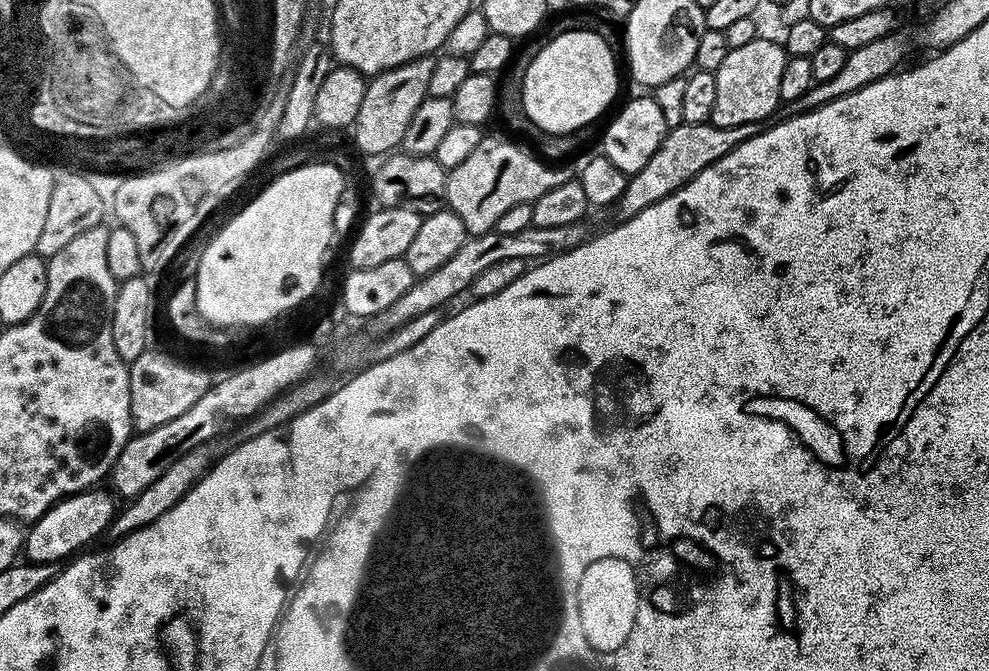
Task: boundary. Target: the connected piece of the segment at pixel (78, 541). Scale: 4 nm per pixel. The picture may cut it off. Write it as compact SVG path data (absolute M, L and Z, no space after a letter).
M89 490L79 492L78 495L67 496L46 514L40 516L27 529L23 555L34 564L56 564L61 562L60 560L67 561L75 557L81 550L89 547L87 544L91 540L98 539L103 532L107 533L118 515L117 497L111 491L110 493L100 491L104 490Z

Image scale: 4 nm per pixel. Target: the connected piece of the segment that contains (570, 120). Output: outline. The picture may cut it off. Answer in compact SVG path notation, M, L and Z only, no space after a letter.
M599 36L598 38L590 38L590 58L584 58L584 62L568 62L566 72L531 72L526 69L524 71L524 85L522 85L522 107L524 112L544 132L579 132L587 129L587 124L594 123L611 106L612 99L616 96L616 64L618 64L617 57L613 56L610 46L606 46L606 42Z

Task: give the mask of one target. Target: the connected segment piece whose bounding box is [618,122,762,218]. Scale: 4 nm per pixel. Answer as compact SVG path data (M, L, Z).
M711 122L706 124L683 124L669 128L662 140L662 146L654 152L650 162L642 166L642 170L631 173L628 185L618 201L620 216L627 218L646 210L646 206L654 206L654 202L662 202L670 194L674 194L682 186L690 183L706 166L718 162L730 150L754 138L762 131L759 123L738 126L716 126Z

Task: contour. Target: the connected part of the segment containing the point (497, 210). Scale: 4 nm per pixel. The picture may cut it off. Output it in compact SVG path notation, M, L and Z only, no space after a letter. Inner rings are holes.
M482 138L477 148L459 166L454 166L448 172L447 207L462 218L462 226L466 226L471 235L480 236L483 232L493 231L498 218L502 218L506 210L531 204L546 194L546 190L554 190L554 186L570 179L570 172L564 166L553 166L527 147L524 148L508 140Z

